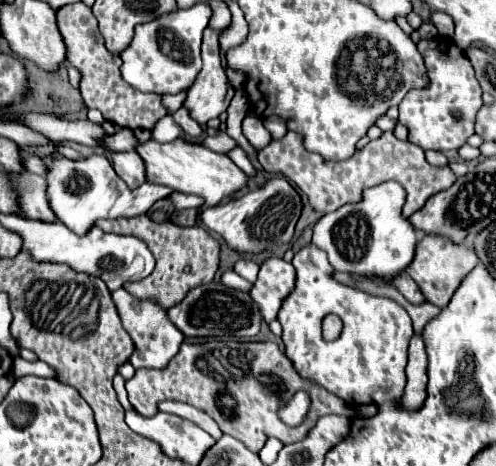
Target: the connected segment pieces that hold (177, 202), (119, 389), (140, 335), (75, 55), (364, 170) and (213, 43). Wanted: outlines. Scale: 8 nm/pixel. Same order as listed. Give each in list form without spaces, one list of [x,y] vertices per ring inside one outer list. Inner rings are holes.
[[[174,191],[174,207],[176,207],[176,211],[180,211],[180,209],[190,209],[190,207],[202,207],[202,197],[194,197],[194,195],[184,195],[184,193],[178,193],[178,191]]]
[[[116,375],[114,377],[114,389],[116,389],[116,393],[118,393],[118,401],[122,403],[122,407],[124,409],[132,409],[132,405],[130,405],[130,401],[128,401],[128,397],[126,397],[126,387],[124,387],[124,377],[122,375]]]
[[[126,289],[114,291],[112,299],[118,307],[120,319],[124,323],[124,329],[128,331],[128,335],[132,337],[136,349],[130,357],[130,363],[140,369],[140,367],[148,367],[148,369],[162,369],[164,365],[168,365],[168,361],[172,359],[172,355],[176,355],[176,351],[180,349],[184,335],[176,329],[176,325],[168,319],[168,313],[162,305],[158,305],[154,299],[138,299],[132,297]]]
[[[78,1],[74,5],[66,5],[58,9],[58,25],[64,37],[64,43],[68,45],[68,63],[82,73],[80,93],[88,107],[102,111],[102,115],[114,125],[130,127],[130,129],[148,129],[148,131],[156,125],[156,121],[168,115],[168,109],[162,105],[160,95],[140,93],[122,79],[120,75],[122,61],[120,57],[112,57],[112,53],[104,49],[104,39],[100,37],[98,21],[92,15],[90,7]]]
[[[286,133],[286,137],[278,141],[270,141],[264,149],[258,153],[258,161],[268,173],[280,173],[286,179],[294,181],[310,199],[310,205],[320,213],[332,213],[338,207],[360,201],[360,195],[366,187],[372,187],[372,183],[384,183],[384,181],[398,181],[402,187],[406,187],[406,205],[404,205],[404,217],[410,217],[418,209],[424,207],[428,197],[432,193],[438,193],[442,189],[448,189],[456,181],[456,175],[450,171],[450,167],[432,167],[424,159],[424,151],[418,145],[412,145],[410,141],[400,141],[394,137],[394,133],[384,133],[380,139],[370,141],[366,147],[358,149],[350,159],[346,161],[328,161],[318,153],[308,153],[304,145],[300,145],[300,137],[296,133]]]
[[[210,27],[204,31],[202,41],[202,71],[194,85],[186,93],[184,107],[190,111],[190,117],[200,125],[206,121],[220,117],[232,101],[234,87],[230,85],[226,73],[220,69],[220,31],[212,31]]]

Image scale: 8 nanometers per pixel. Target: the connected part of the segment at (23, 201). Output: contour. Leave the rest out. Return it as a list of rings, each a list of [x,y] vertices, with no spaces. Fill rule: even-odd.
[[[34,156],[22,158],[24,173],[12,175],[10,181],[12,181],[12,187],[18,191],[20,208],[23,213],[26,213],[26,217],[52,223],[52,221],[56,221],[56,215],[50,209],[48,197],[46,197],[48,164],[45,160],[42,160],[42,168],[40,169],[38,159]]]

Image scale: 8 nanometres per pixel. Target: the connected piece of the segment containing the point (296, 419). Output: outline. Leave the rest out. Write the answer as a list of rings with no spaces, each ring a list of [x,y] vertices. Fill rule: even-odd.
[[[298,391],[292,395],[292,399],[278,411],[280,415],[280,421],[284,421],[286,425],[300,425],[306,415],[308,415],[308,409],[310,409],[310,395],[304,393],[304,391]]]

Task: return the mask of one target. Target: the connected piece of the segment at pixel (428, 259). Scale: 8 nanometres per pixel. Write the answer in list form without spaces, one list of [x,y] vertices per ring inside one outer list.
[[[424,235],[422,241],[416,245],[416,255],[414,255],[412,263],[404,271],[418,283],[426,301],[434,303],[442,309],[448,305],[454,291],[458,289],[458,285],[462,283],[466,273],[476,267],[476,263],[478,263],[478,257],[476,257],[474,249],[468,247],[466,243],[454,243],[440,235]]]

